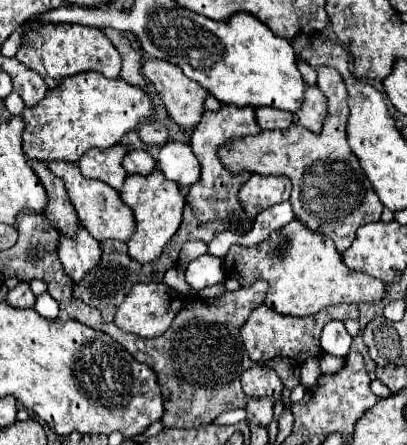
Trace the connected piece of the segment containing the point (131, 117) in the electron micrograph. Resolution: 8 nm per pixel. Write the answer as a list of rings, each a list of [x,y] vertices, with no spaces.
[[[87,71],[67,77],[57,89],[45,95],[45,101],[23,111],[23,151],[41,161],[79,161],[91,147],[107,149],[117,145],[125,133],[143,119],[155,115],[155,105],[145,89],[137,89],[123,79],[107,79],[101,73]]]

